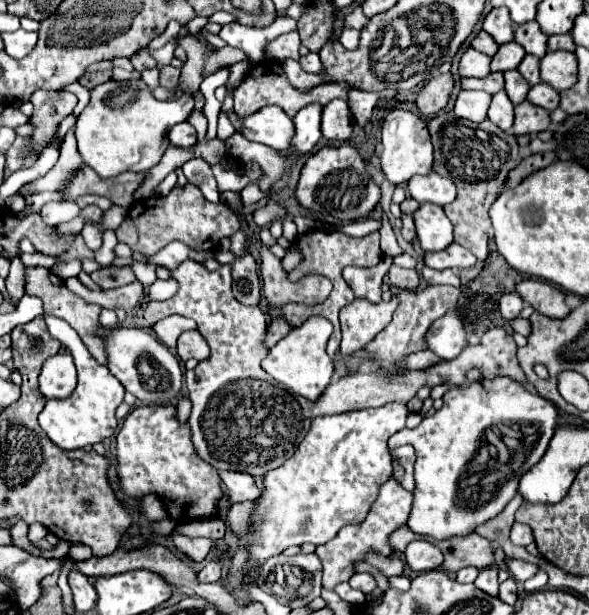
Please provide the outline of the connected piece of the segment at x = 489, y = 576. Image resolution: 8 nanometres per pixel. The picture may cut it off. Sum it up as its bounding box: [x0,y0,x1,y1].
[475,565,499,595]

